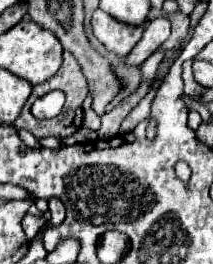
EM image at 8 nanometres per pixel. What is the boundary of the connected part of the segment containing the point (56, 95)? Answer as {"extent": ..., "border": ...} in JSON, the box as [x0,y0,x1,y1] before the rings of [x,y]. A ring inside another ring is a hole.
{"extent":[31,90,65,118],"border":[[[53,90],[41,98],[35,100],[35,104],[31,106],[31,114],[35,118],[55,118],[65,102],[65,94],[59,90]]]}

